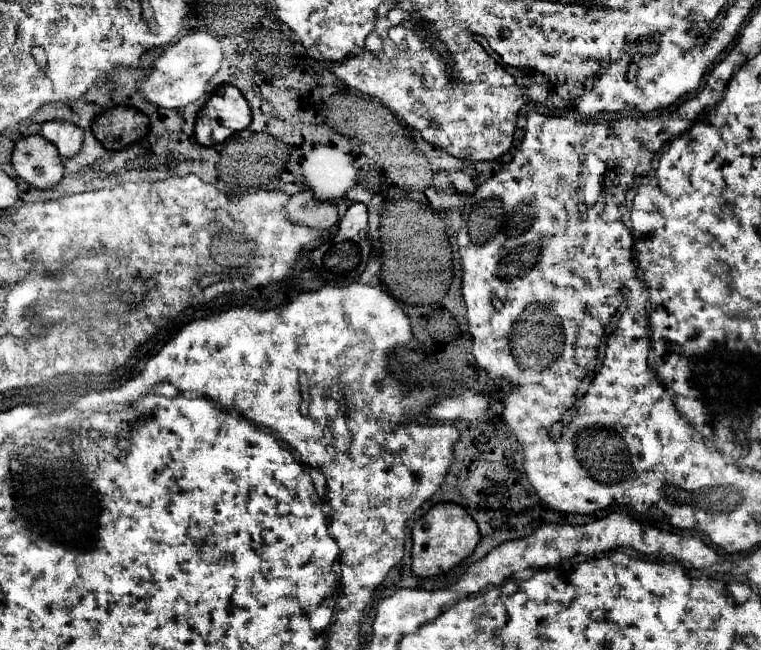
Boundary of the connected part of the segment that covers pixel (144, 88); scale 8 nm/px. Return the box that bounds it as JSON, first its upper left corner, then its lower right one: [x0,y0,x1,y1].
[139,30,223,108]

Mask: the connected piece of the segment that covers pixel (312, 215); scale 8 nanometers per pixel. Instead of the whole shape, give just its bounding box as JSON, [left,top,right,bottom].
[285,190,339,228]

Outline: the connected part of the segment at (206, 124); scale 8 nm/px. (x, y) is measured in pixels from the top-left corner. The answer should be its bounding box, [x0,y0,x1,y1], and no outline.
[195,86,251,146]

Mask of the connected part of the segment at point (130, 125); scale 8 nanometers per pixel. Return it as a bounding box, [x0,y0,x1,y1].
[93,106,149,150]

